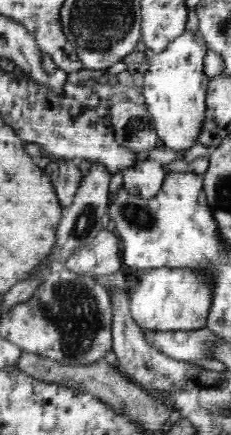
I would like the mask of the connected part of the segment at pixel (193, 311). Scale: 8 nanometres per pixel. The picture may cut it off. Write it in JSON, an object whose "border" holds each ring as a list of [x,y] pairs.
{"border":[[[159,268],[142,271],[137,288],[132,292],[131,315],[144,331],[155,332],[192,332],[206,327],[207,314],[211,308],[211,284],[204,275],[190,269]]]}

